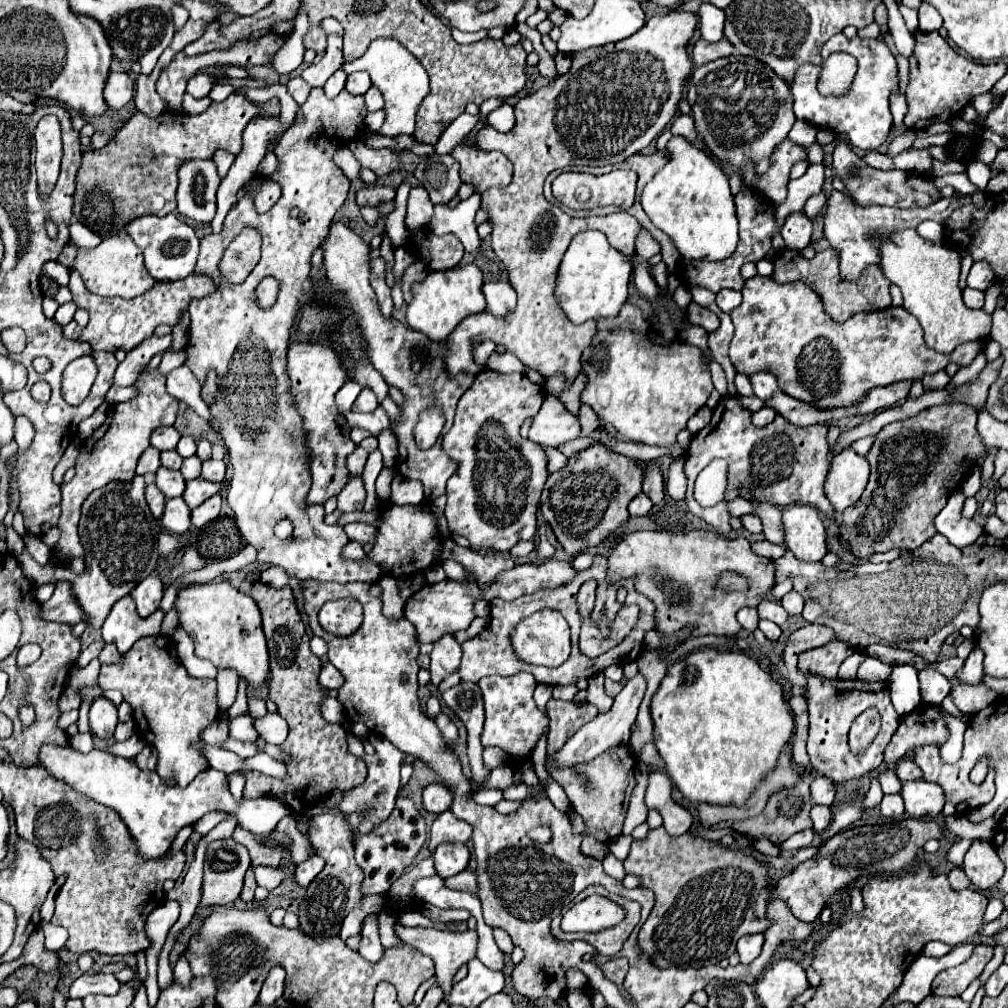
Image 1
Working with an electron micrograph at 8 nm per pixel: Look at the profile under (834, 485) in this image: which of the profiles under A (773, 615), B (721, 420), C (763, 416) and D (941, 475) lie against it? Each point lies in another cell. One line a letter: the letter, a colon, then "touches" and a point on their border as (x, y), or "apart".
A: apart
B: touches (833, 509)
C: apart
D: touches (864, 487)

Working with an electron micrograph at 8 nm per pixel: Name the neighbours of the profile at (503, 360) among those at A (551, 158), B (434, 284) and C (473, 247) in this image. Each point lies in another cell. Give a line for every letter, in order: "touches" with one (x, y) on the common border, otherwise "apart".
A: touches (517, 358)
B: apart
C: apart

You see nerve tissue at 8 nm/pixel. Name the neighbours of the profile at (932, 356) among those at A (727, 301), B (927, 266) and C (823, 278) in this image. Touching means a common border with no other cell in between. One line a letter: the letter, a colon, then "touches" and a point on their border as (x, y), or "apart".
A: touches (740, 303)
B: touches (924, 339)
C: touches (821, 300)

